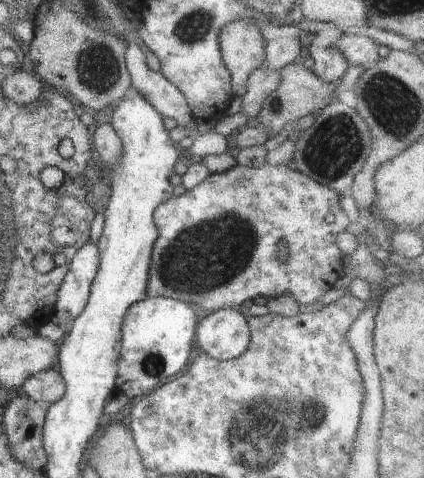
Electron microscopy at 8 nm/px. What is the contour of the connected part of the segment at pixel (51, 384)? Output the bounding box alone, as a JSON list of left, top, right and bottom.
[22,367,66,407]

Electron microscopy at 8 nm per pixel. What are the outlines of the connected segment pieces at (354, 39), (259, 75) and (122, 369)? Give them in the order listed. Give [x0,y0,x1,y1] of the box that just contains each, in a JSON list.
[[334,35,378,69],[241,67,281,119],[116,296,200,400]]

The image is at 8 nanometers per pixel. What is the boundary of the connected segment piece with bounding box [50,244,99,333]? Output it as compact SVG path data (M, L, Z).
M97 244L82 245L73 256L59 292L50 320L64 332L70 332L74 320L82 314L89 299L90 287L99 267Z

